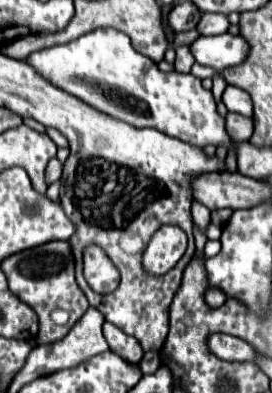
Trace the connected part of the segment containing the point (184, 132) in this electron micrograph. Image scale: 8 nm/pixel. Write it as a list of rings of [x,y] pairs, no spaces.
[[[95,29],[65,45],[35,51],[25,61],[53,85],[133,127],[151,127],[197,147],[231,145],[225,121],[217,113],[211,91],[203,89],[201,79],[189,73],[159,71],[157,63],[137,53],[121,31]]]

